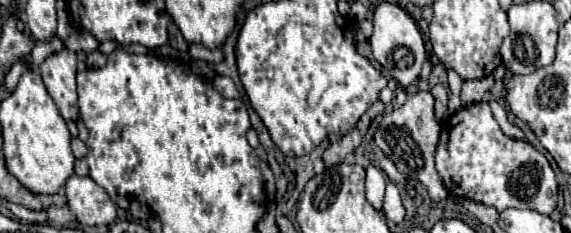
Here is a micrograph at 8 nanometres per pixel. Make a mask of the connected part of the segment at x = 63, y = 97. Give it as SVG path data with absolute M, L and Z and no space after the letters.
M67 48L47 56L45 62L39 66L39 74L47 86L47 92L55 100L61 116L69 120L79 118L75 66L77 66L77 56Z

